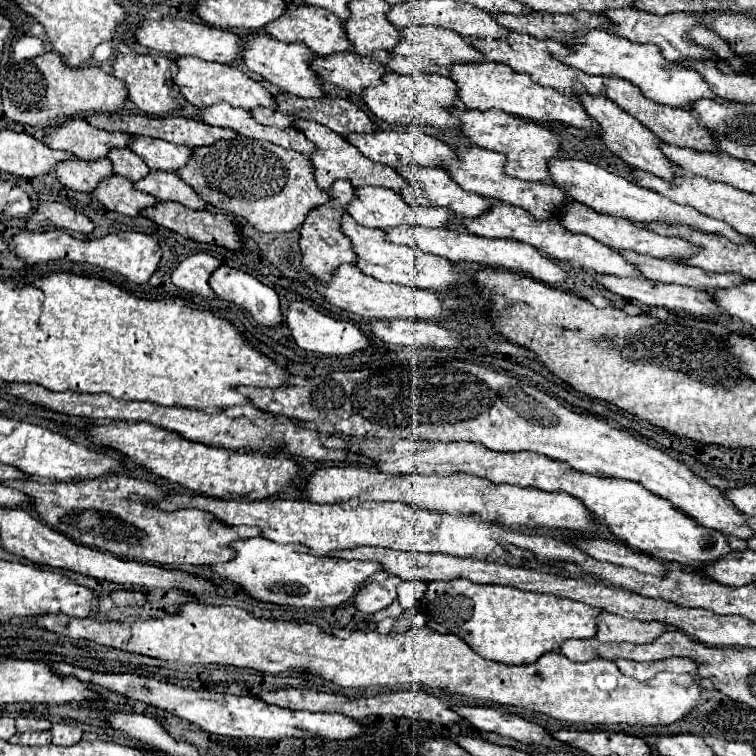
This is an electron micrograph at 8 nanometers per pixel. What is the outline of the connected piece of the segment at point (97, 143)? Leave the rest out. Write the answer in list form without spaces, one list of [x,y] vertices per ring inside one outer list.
[[[69,118],[43,132],[43,144],[71,152],[81,160],[97,160],[107,156],[115,146],[127,146],[133,136],[123,132],[105,132],[89,126],[83,118]]]

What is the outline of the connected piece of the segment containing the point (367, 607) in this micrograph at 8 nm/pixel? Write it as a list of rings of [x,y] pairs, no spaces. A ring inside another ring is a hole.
[[[385,578],[385,580],[373,580],[357,590],[355,594],[355,608],[361,614],[375,614],[383,608],[387,608],[397,598],[397,586],[401,584],[401,578]]]

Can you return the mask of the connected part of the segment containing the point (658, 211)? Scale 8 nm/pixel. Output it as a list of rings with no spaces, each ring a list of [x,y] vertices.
[[[551,158],[551,160],[547,160],[547,168],[549,168],[549,176],[551,176],[551,180],[557,188],[561,188],[571,200],[581,202],[595,212],[627,218],[631,222],[665,220],[665,222],[671,222],[671,224],[687,224],[687,226],[699,228],[703,232],[721,234],[721,236],[725,236],[725,238],[729,238],[731,242],[737,242],[737,244],[743,244],[743,242],[749,240],[747,236],[741,236],[735,230],[731,230],[731,226],[727,226],[725,222],[719,222],[719,220],[713,220],[705,214],[699,214],[691,206],[675,204],[669,198],[665,198],[665,196],[661,196],[653,190],[641,188],[641,186],[637,186],[637,184],[633,184],[633,182],[621,178],[621,176],[615,176],[615,174],[611,174],[611,172],[603,170],[601,166],[595,166],[591,162],[571,160],[571,158]]]

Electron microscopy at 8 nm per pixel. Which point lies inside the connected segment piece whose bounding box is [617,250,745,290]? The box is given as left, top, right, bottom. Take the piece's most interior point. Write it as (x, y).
(653, 268)

